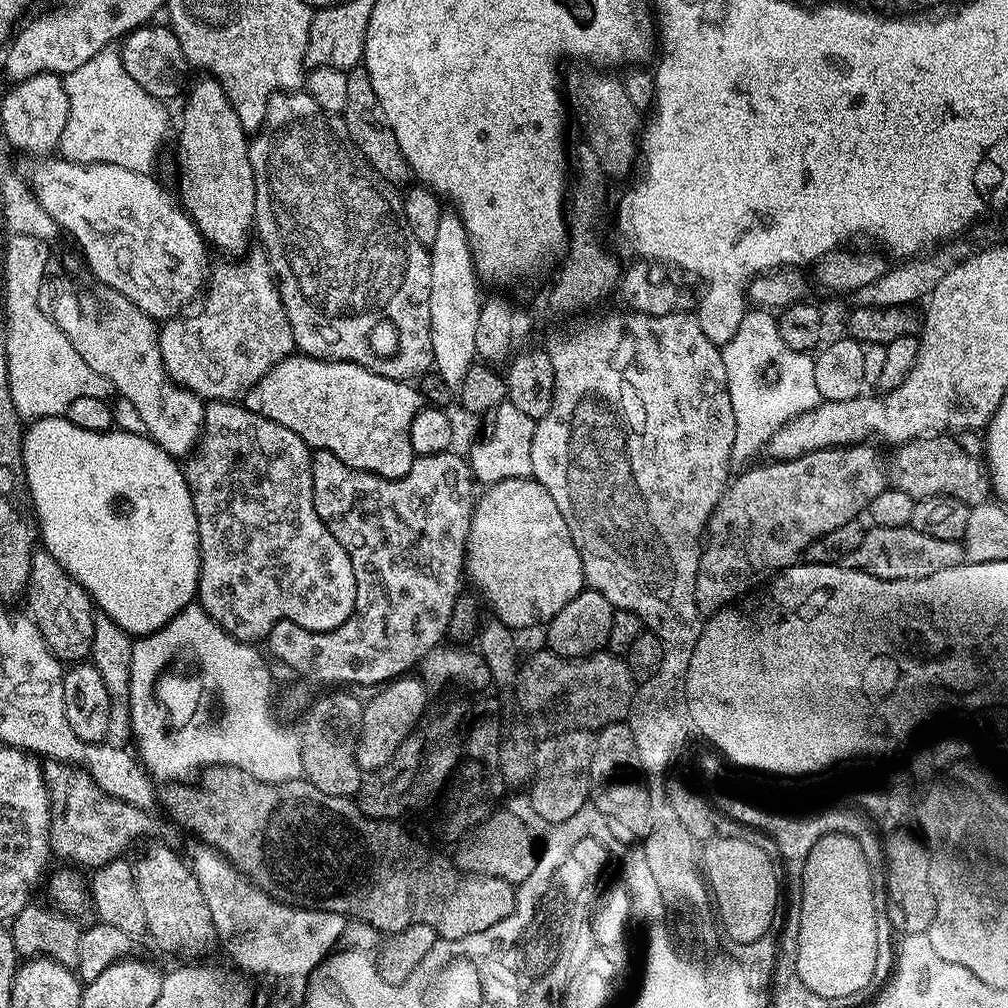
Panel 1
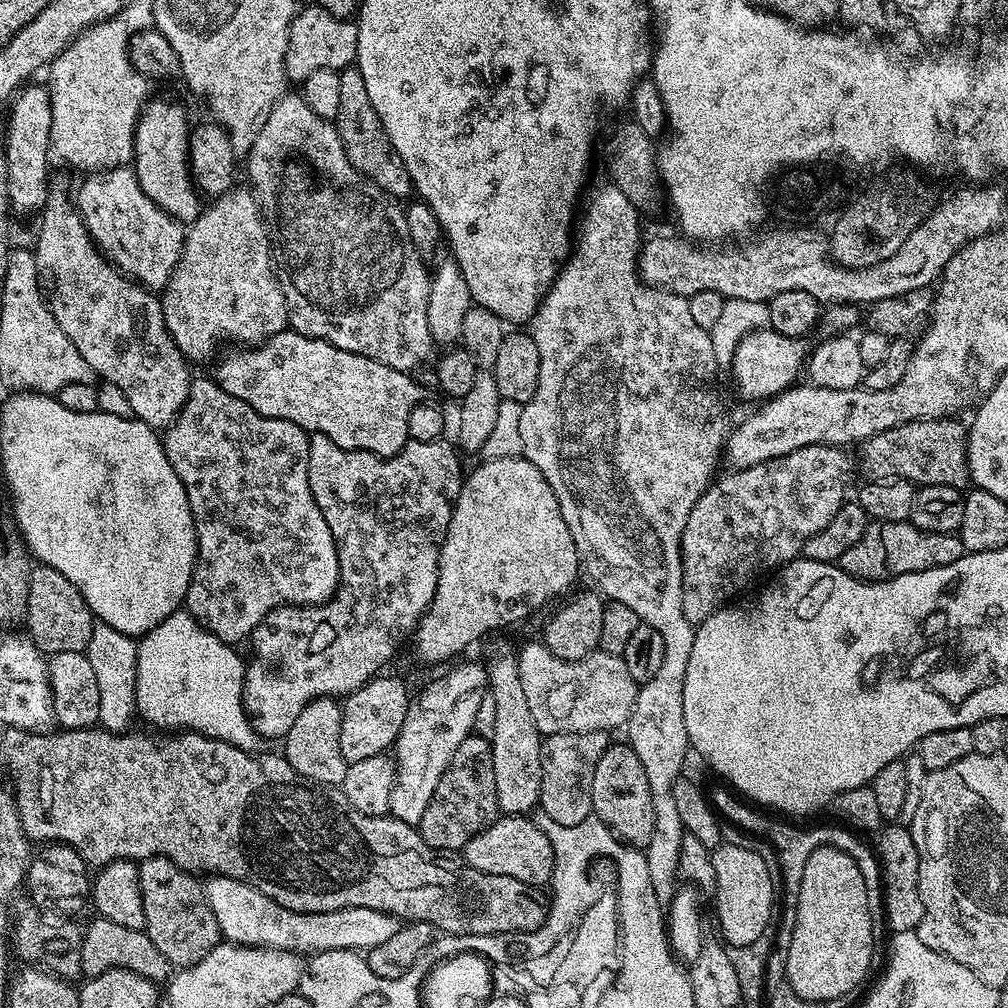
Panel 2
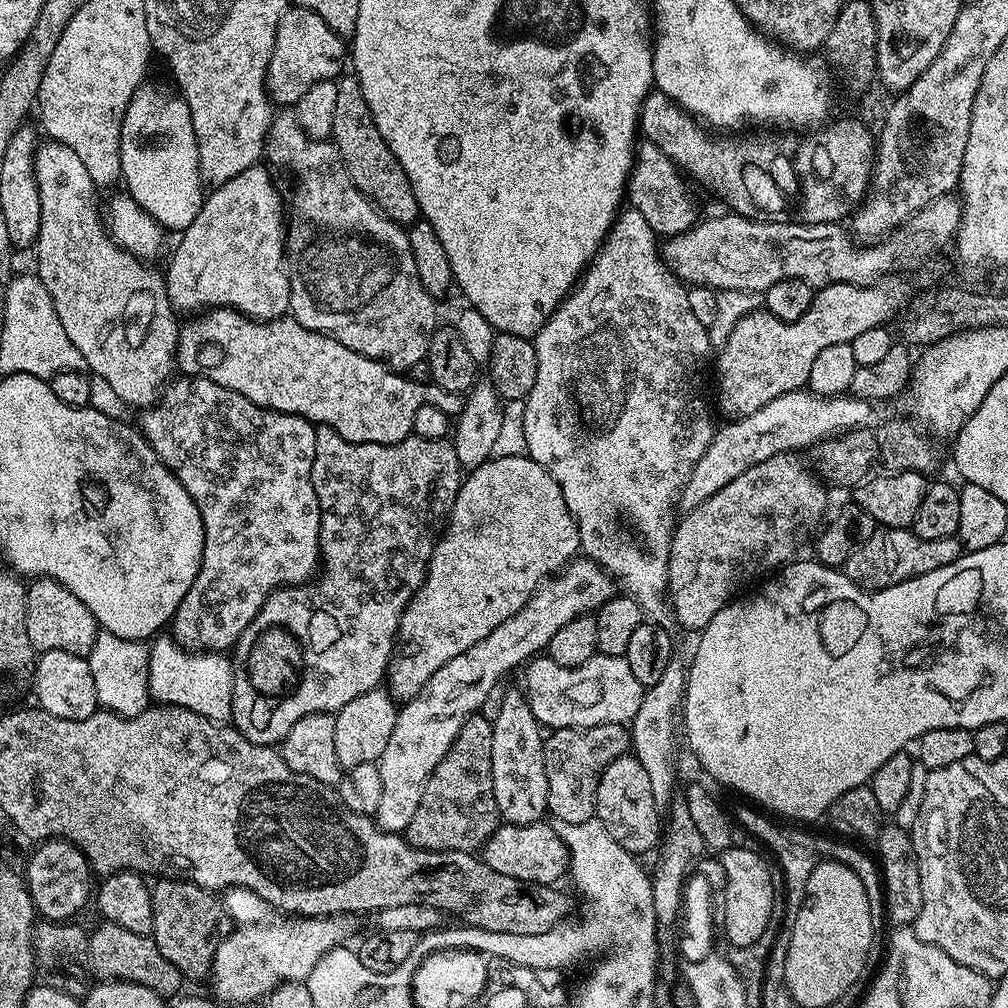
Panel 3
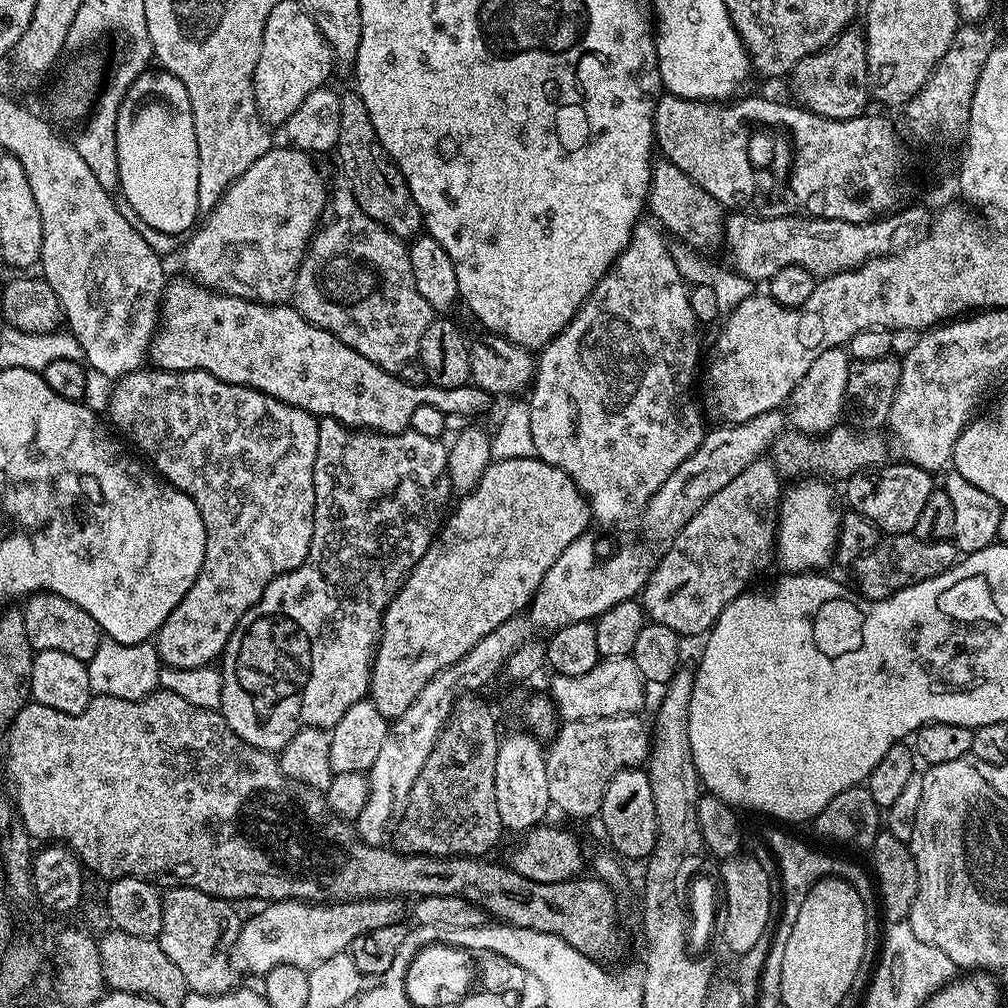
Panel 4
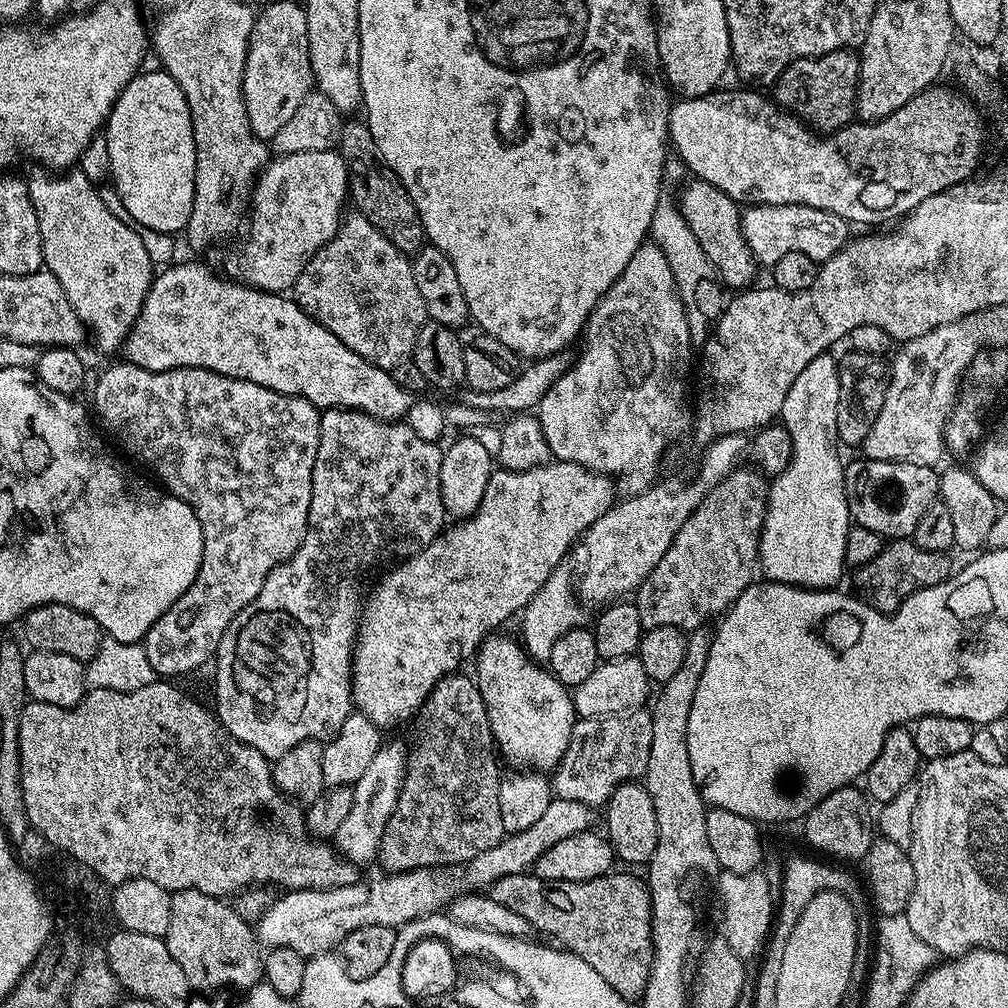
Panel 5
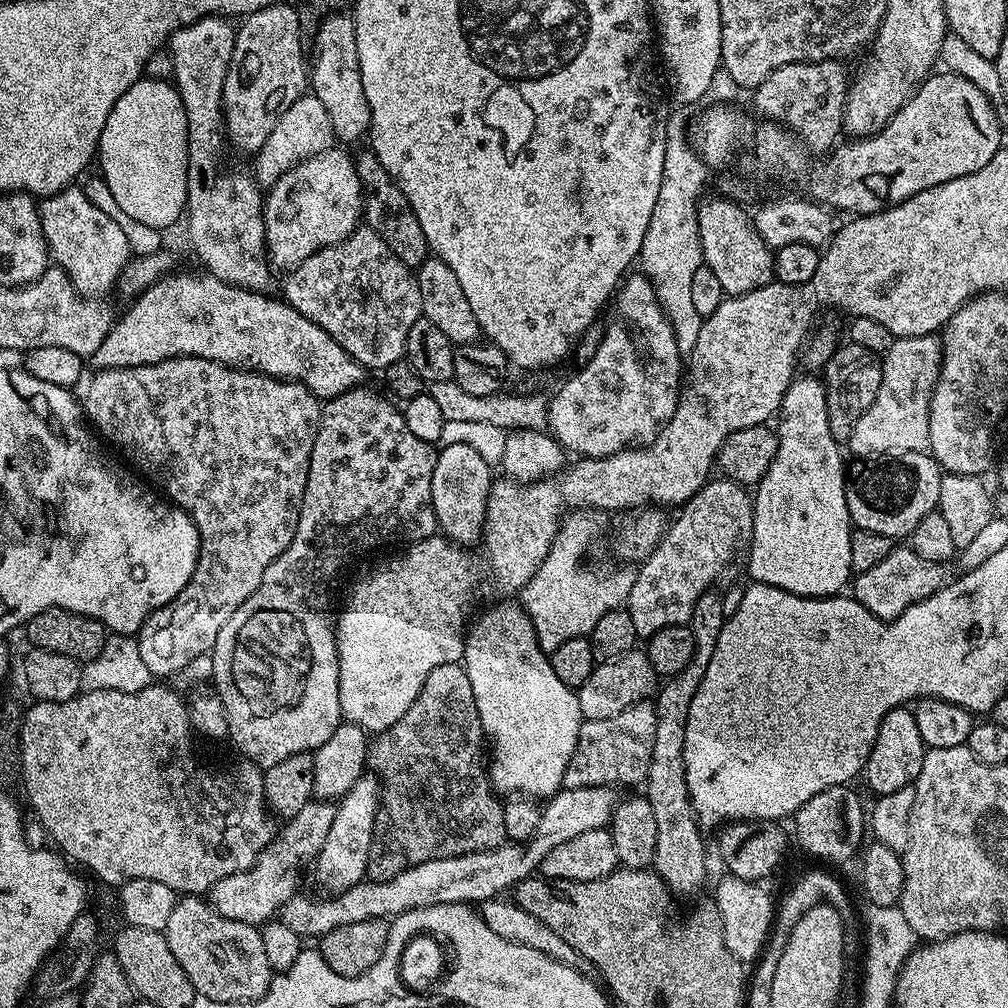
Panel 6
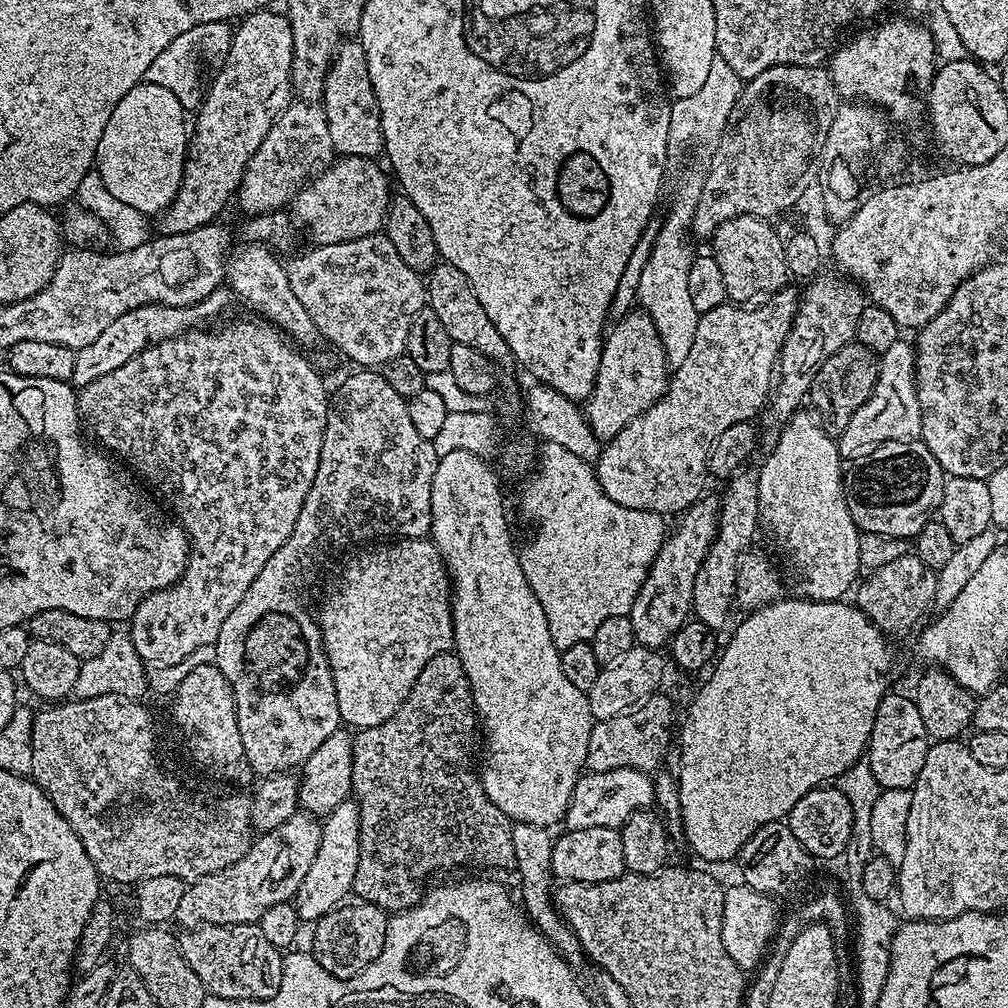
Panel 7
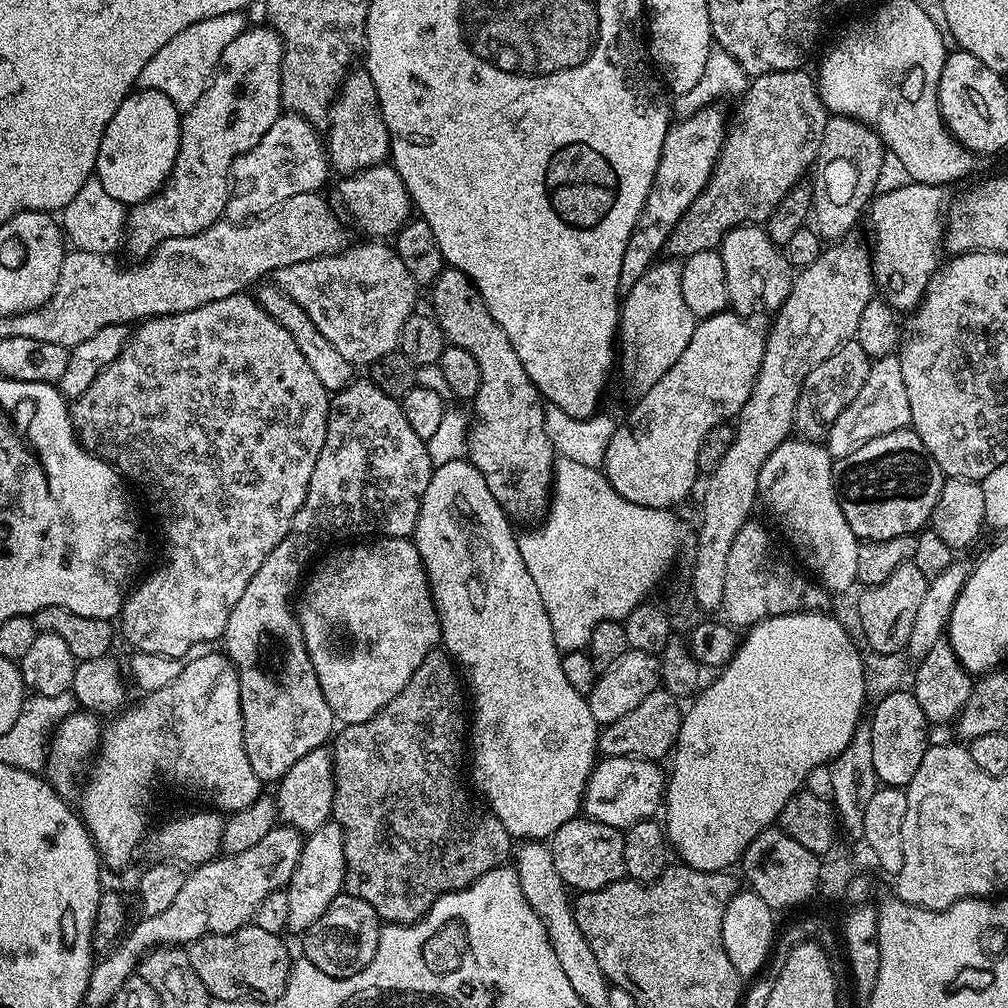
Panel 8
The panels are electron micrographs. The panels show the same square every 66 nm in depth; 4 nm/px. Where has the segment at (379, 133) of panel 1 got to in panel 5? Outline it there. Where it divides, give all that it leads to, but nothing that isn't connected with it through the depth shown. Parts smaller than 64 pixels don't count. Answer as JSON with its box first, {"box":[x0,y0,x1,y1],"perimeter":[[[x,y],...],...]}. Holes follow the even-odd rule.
{"box":[338,118,426,254],"perimeter":[[[348,118],[341,123],[338,145],[340,156],[346,162],[351,203],[360,207],[357,208],[359,215],[366,217],[397,250],[415,254],[426,244],[422,218],[418,218],[418,210],[414,202],[410,202],[406,186],[402,186],[394,170],[387,168],[378,155],[378,146],[374,146],[367,123],[356,119],[360,118]]]}

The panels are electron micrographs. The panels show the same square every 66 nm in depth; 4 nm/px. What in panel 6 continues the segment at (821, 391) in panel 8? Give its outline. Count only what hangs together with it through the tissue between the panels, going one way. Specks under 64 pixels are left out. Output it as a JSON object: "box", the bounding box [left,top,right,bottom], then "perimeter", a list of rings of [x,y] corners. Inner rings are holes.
{"box":[822,343,882,438],"perimeter":[[[841,343],[832,357],[824,363],[822,379],[826,390],[832,435],[846,438],[852,432],[858,418],[862,418],[862,414],[870,410],[870,402],[878,398],[878,386],[882,386],[881,357],[857,344]]]}

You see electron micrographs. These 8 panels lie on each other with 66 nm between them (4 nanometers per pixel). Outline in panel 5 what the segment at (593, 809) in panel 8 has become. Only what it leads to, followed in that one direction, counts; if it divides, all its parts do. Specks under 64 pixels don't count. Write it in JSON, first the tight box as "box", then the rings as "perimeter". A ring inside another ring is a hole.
{"box":[254,798,593,958],"perimeter":[[[553,798],[543,811],[542,818],[521,833],[505,835],[498,846],[485,850],[459,866],[413,868],[384,874],[381,880],[364,880],[342,888],[307,888],[297,892],[288,890],[260,916],[254,931],[265,949],[289,948],[305,958],[322,956],[339,949],[341,942],[362,926],[390,926],[399,928],[419,916],[430,916],[447,909],[454,898],[468,892],[480,892],[492,887],[498,878],[528,872],[536,859],[550,850],[554,842],[582,834],[593,827],[593,809],[582,802]]]}

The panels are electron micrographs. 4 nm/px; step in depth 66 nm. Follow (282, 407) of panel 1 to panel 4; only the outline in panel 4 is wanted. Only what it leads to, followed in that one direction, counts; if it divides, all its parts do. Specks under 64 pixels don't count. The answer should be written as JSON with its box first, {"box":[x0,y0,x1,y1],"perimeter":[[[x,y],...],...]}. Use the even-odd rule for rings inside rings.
{"box":[148,278,494,434],"perimeter":[[[181,278],[181,280],[176,281],[173,279],[165,288],[163,300],[160,303],[159,327],[148,348],[148,356],[151,363],[156,363],[153,365],[157,369],[166,372],[205,372],[206,374],[214,374],[214,378],[218,378],[222,382],[253,388],[270,398],[278,398],[290,406],[298,406],[302,410],[311,412],[317,418],[329,416],[338,422],[342,422],[348,428],[359,428],[370,432],[381,432],[382,434],[398,434],[405,431],[411,425],[414,418],[414,410],[418,410],[418,406],[438,406],[445,409],[447,414],[462,414],[465,418],[472,418],[472,416],[478,415],[488,403],[493,403],[494,400],[489,392],[483,392],[481,388],[475,387],[471,383],[454,386],[453,388],[435,388],[429,383],[408,385],[400,380],[398,375],[387,372],[384,368],[374,366],[374,362],[362,358],[362,354],[358,354],[353,348],[343,344],[334,334],[330,334],[326,330],[311,324],[301,312],[296,311],[295,307],[288,304],[259,304],[257,300],[243,300],[237,296],[228,296],[225,292],[214,292],[211,288],[203,288],[201,284],[197,284],[196,281],[187,278]]]}

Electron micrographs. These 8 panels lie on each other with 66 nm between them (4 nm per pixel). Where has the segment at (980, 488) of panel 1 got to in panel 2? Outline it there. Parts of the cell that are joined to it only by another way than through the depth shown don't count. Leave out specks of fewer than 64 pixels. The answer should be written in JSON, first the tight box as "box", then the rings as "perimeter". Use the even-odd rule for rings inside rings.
{"box":[858,418,969,489],"perimeter":[[[956,418],[939,420],[911,420],[905,424],[894,426],[890,430],[882,430],[882,434],[874,434],[859,445],[858,472],[869,481],[873,480],[909,480],[912,484],[923,486],[954,486],[963,489],[969,483],[968,475],[968,428],[959,424]]]}

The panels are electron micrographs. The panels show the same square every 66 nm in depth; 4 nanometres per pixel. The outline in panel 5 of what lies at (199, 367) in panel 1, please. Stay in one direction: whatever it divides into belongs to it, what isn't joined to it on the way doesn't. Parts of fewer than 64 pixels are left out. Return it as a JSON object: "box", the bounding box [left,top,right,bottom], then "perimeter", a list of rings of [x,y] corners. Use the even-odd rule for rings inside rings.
{"box":[223,148,349,294],"perimeter":[[[330,148],[306,150],[298,154],[277,155],[269,159],[264,165],[263,172],[257,176],[252,189],[250,219],[246,224],[248,237],[245,238],[240,252],[225,258],[223,275],[237,284],[247,284],[248,287],[256,288],[260,292],[284,294],[295,289],[296,279],[302,274],[310,258],[314,258],[314,254],[322,250],[326,242],[336,237],[336,233],[340,230],[342,217],[346,212],[344,203],[347,205],[349,200],[348,171],[346,162],[341,158],[339,151]]]}

